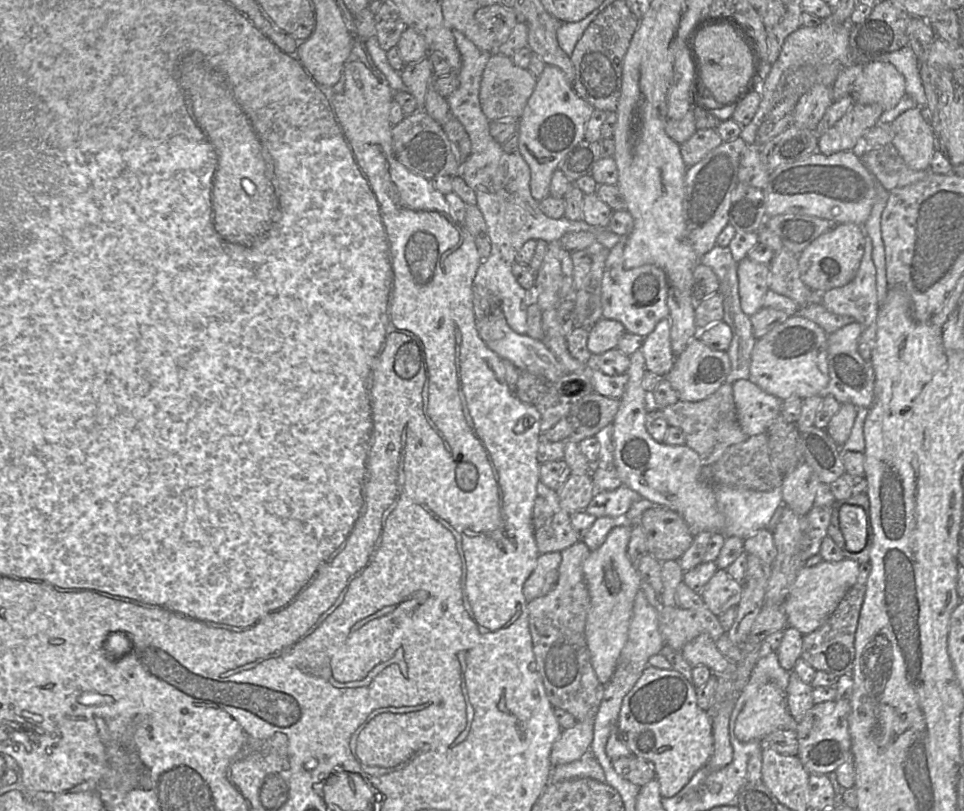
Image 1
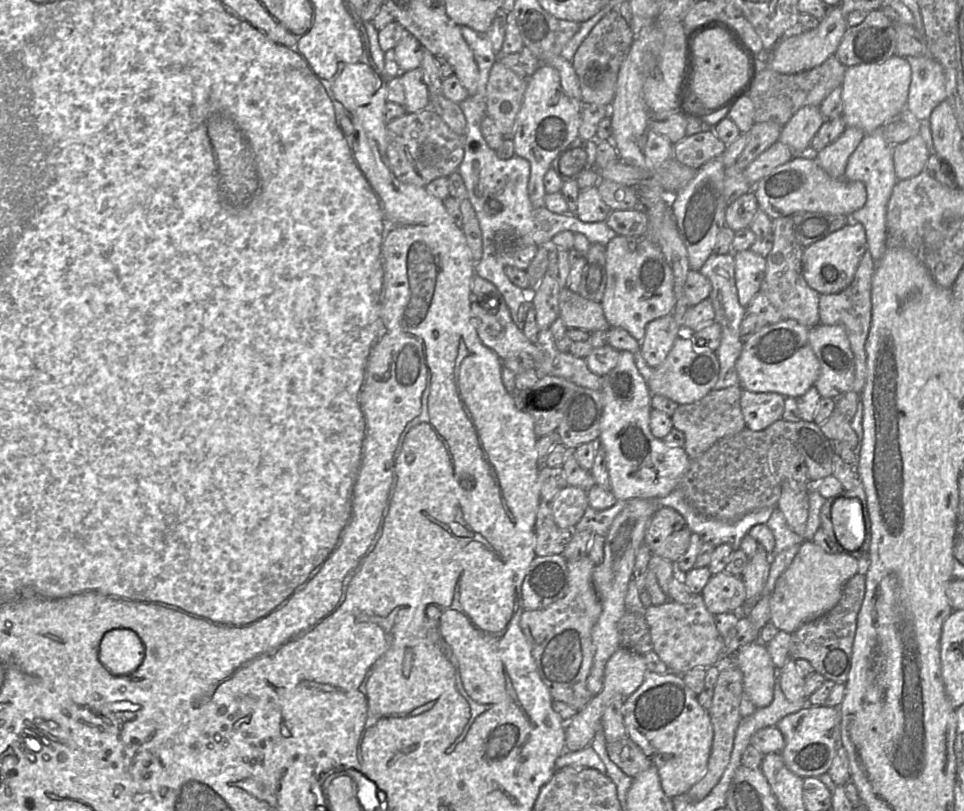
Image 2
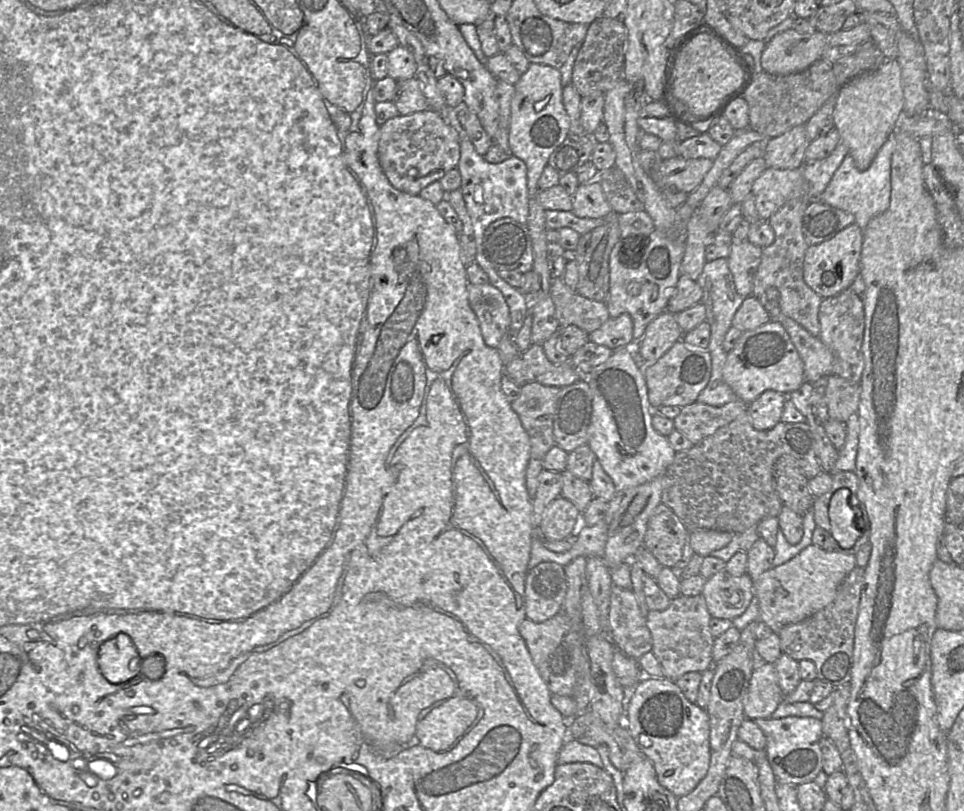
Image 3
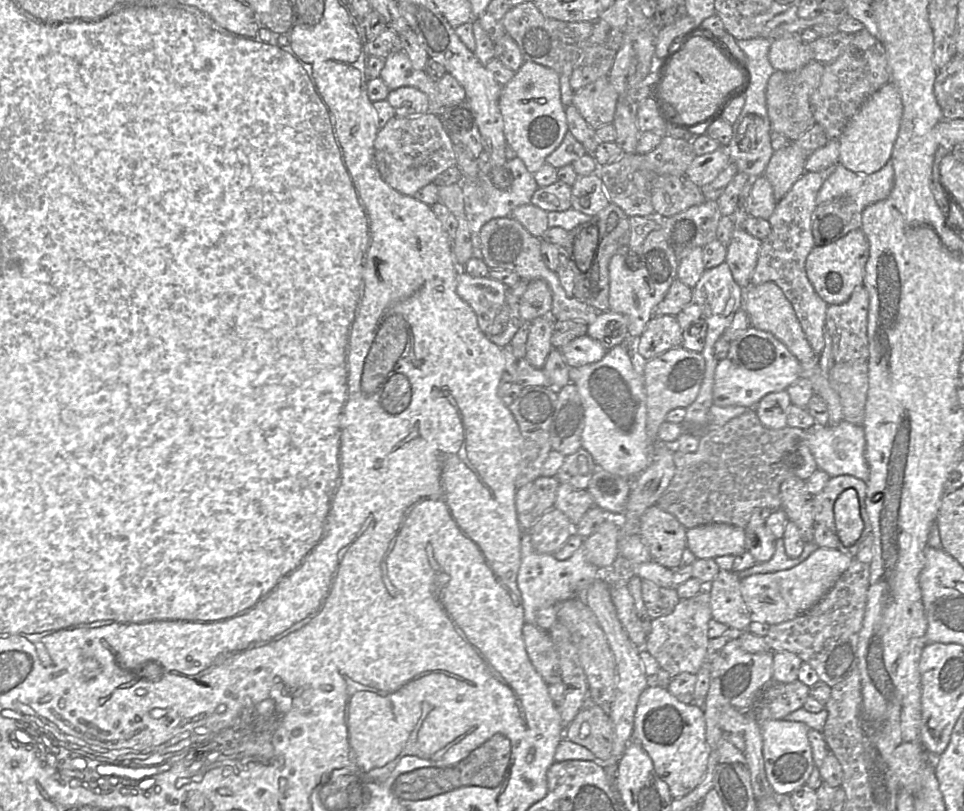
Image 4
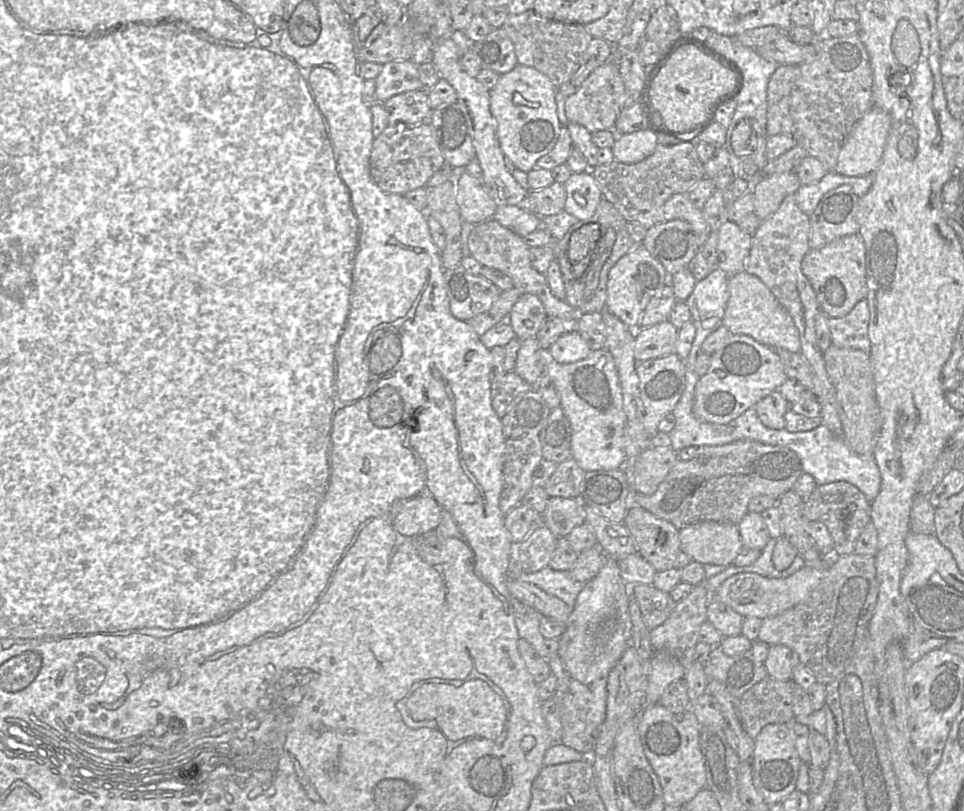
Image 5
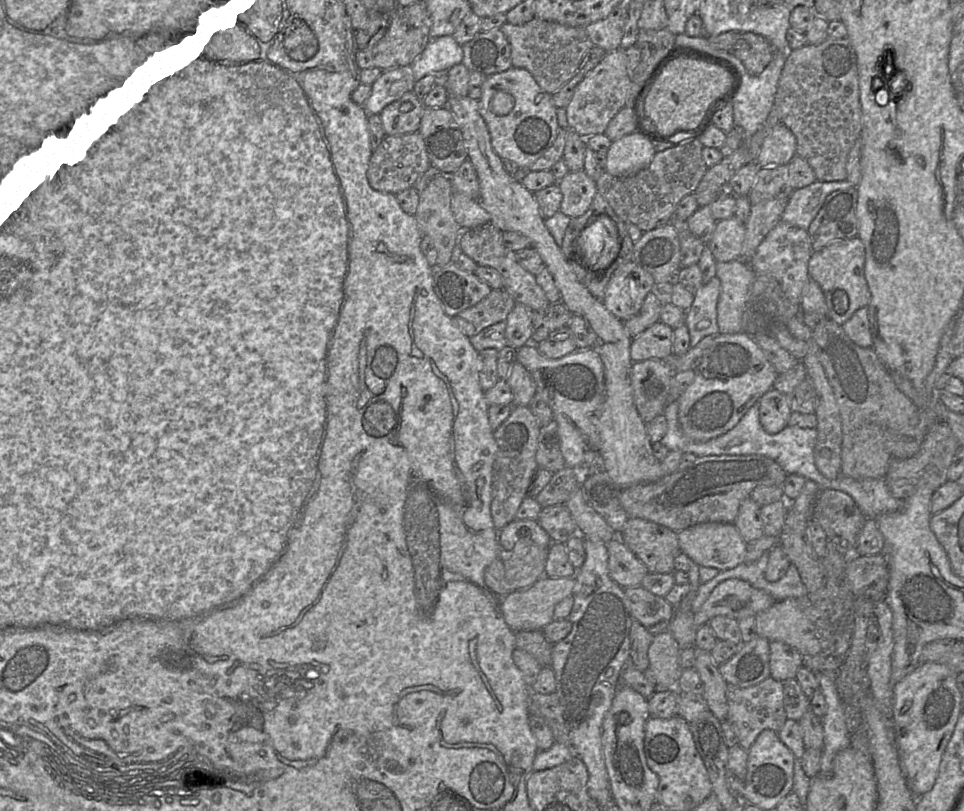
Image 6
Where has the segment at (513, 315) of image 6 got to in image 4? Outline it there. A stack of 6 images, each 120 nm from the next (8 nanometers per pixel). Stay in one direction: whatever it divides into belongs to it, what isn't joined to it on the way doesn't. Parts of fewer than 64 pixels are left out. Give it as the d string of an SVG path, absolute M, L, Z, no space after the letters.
M541 279L529 282L526 291L519 298L519 313L527 324L535 318L550 316L552 295L548 284Z

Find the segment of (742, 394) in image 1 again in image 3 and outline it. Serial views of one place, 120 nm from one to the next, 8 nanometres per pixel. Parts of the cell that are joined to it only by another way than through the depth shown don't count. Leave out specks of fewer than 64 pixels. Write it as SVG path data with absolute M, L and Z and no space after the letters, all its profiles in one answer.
M767 390L748 404L753 427L758 431L775 427L781 421L786 399L787 395Z

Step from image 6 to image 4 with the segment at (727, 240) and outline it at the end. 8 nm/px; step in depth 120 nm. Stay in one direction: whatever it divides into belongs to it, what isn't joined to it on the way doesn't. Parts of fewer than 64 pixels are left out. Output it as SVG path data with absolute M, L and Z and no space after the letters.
M735 227L733 230L725 262L742 288L752 283L761 243L762 240L750 235L744 228Z

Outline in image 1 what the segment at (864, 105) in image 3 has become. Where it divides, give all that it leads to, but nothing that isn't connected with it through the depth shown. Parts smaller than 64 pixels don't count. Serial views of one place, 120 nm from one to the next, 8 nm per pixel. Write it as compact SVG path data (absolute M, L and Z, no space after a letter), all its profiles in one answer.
M871 61L864 64L852 96L856 103L878 104L886 111L906 95L905 87L905 78L894 65Z

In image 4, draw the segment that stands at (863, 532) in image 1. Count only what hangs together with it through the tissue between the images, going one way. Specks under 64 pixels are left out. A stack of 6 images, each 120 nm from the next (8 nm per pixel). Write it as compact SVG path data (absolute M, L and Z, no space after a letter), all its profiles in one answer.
M851 488L844 490L836 499L833 512L838 543L844 546L853 544L863 530L856 491Z

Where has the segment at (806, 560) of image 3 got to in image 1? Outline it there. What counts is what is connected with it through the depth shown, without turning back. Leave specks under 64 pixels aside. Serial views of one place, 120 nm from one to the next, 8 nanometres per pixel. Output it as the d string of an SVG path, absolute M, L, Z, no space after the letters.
M845 557L838 562L823 560L815 566L801 568L783 603L787 627L796 628L802 635L821 627L849 589L857 583L859 567L860 564L857 561Z

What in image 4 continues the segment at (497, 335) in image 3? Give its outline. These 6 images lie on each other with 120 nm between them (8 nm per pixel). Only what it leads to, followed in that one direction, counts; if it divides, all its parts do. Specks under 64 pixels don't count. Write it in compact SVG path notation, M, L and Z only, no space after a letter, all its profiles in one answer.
M459 271L457 294L473 309L483 333L506 303L507 290L504 284L490 277L473 277Z

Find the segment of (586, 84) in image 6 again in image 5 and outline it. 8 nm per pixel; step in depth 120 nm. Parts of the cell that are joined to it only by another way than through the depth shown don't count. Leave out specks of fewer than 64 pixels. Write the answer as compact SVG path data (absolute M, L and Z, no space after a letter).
M609 60L596 67L584 80L578 90L565 101L568 122L585 127L590 133L613 130L615 121L625 106L625 86L615 60Z

